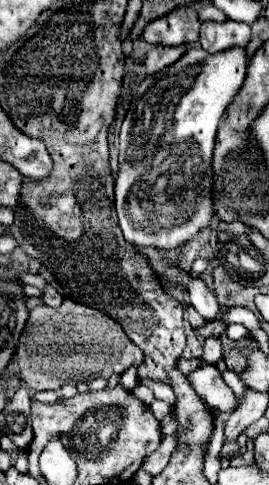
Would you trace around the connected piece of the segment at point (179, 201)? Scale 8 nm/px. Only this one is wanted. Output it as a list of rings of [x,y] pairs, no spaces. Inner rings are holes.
[[[190,46],[180,62],[148,76],[136,90],[128,116],[120,128],[120,170],[114,186],[114,206],[124,238],[134,246],[174,250],[206,228],[214,216],[212,200],[212,150],[216,130],[228,104],[246,78],[246,50],[208,54],[200,46]]]

